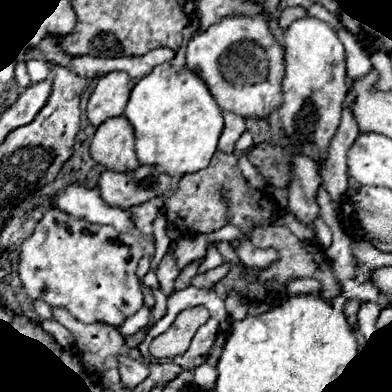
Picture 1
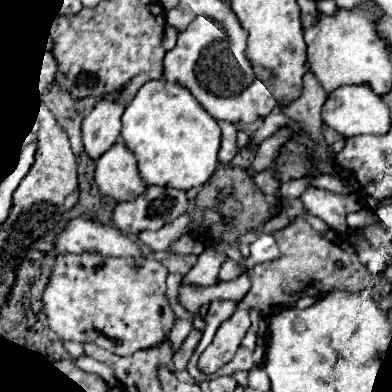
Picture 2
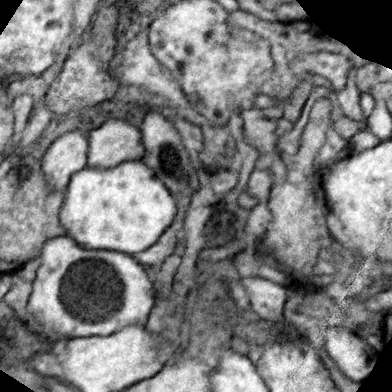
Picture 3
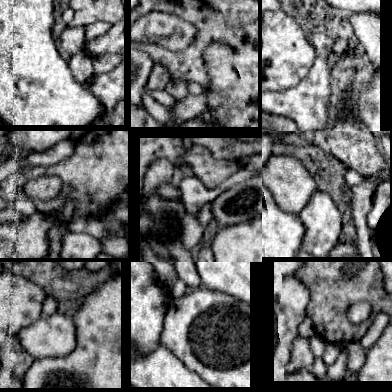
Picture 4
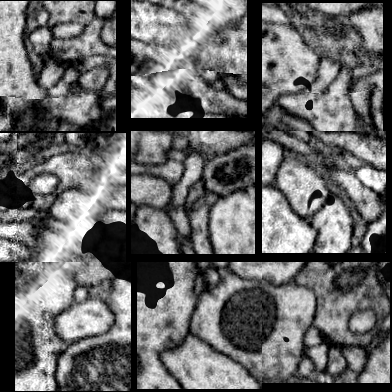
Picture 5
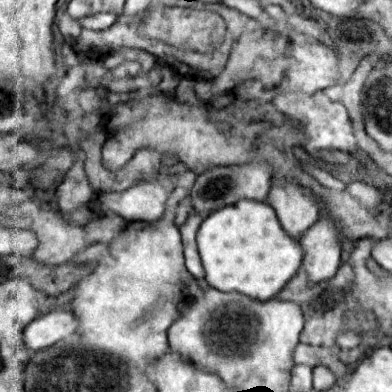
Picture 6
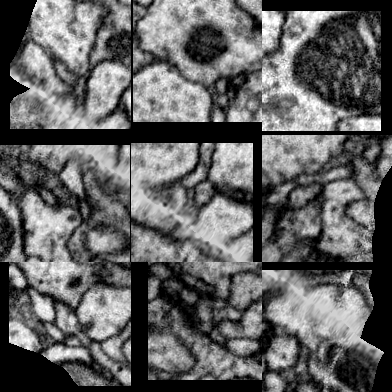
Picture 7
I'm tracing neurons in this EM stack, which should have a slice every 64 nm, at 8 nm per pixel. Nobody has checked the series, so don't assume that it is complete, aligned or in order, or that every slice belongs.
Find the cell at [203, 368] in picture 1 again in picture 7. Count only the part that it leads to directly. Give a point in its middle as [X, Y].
[281, 352]

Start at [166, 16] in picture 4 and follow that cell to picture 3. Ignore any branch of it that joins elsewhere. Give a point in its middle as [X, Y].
[332, 67]

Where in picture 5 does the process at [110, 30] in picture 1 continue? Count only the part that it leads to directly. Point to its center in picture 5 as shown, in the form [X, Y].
[343, 289]

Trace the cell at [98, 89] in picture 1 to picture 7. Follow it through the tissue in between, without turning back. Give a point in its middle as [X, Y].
[104, 91]

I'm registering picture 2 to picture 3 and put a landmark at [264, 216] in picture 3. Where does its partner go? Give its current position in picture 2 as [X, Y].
[264, 252]

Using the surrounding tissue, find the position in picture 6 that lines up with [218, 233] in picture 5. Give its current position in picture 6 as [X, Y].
[209, 248]

